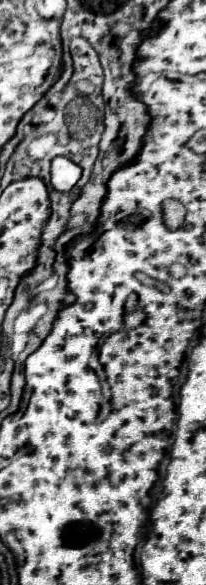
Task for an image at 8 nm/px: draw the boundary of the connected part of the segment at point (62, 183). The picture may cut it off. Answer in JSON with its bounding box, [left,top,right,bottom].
[51,156,81,192]

